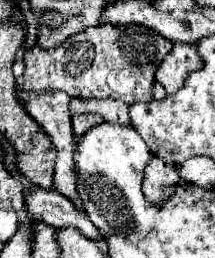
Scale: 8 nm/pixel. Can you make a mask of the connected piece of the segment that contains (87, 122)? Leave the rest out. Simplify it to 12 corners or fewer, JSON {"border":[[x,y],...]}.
{"border":[[100,114],[72,116],[76,138],[102,122]]}

